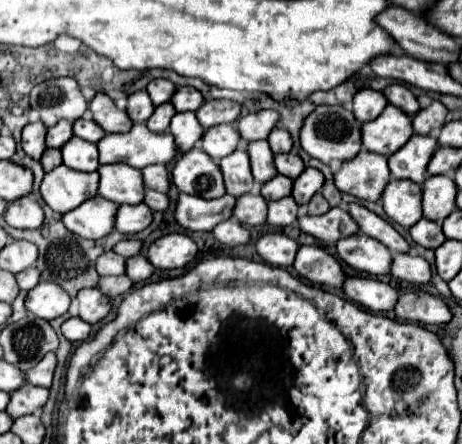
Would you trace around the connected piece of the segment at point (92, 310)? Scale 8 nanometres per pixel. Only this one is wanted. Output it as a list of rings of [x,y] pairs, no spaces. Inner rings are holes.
[[[83,288],[83,290],[79,290],[77,302],[79,302],[79,316],[81,316],[81,320],[85,320],[89,324],[99,322],[111,310],[111,298],[103,296],[95,288]]]

